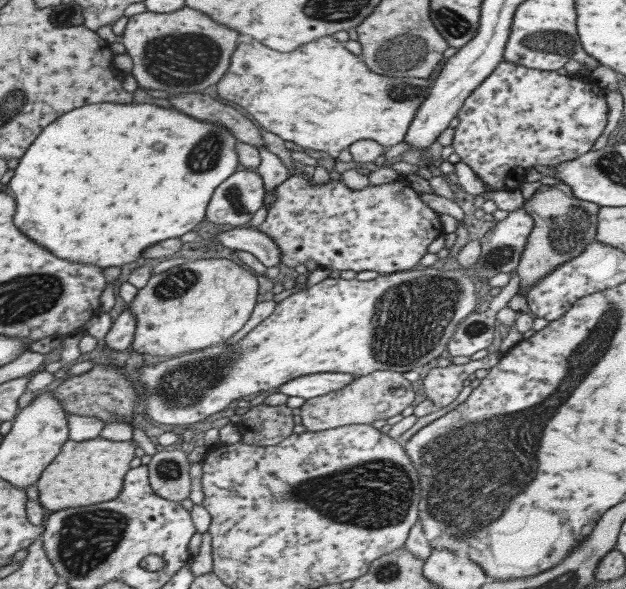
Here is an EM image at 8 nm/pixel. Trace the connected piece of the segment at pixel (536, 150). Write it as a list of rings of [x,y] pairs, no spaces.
[[[502,60],[467,96],[455,118],[459,124],[454,127],[451,145],[460,161],[469,166],[486,188],[515,191],[524,182],[527,168],[535,164],[555,166],[589,151],[607,124],[607,106],[604,93],[591,81],[558,75],[555,71],[533,70]]]

